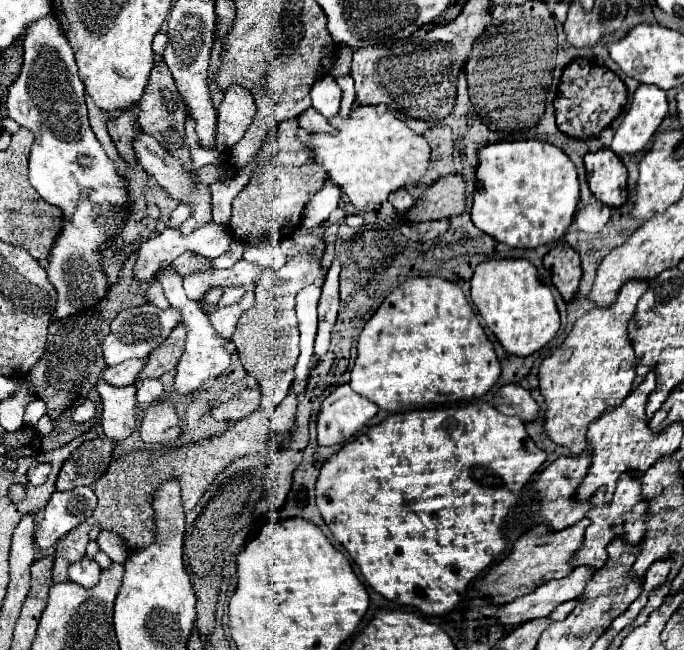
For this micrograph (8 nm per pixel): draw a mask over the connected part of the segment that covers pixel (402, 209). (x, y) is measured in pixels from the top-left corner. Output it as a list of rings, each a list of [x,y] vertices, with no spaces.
[[[400,189],[398,193],[392,193],[392,195],[388,197],[388,201],[394,205],[394,209],[398,211],[400,217],[414,205],[414,199],[412,199],[412,195],[410,195],[406,189]]]

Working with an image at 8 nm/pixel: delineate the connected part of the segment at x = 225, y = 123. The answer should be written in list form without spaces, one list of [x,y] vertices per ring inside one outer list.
[[[230,87],[224,95],[222,105],[218,107],[218,133],[216,147],[226,151],[244,137],[244,131],[256,115],[256,105],[252,95],[242,87]]]

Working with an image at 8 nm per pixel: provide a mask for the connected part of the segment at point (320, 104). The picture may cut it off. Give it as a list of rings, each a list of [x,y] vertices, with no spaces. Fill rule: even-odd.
[[[326,75],[322,79],[318,79],[312,89],[310,89],[310,99],[312,99],[312,107],[326,119],[332,119],[338,113],[340,107],[340,97],[342,91],[336,85],[334,77]]]

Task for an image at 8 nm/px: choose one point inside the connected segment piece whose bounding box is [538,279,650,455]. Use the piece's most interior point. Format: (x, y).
(595, 367)

